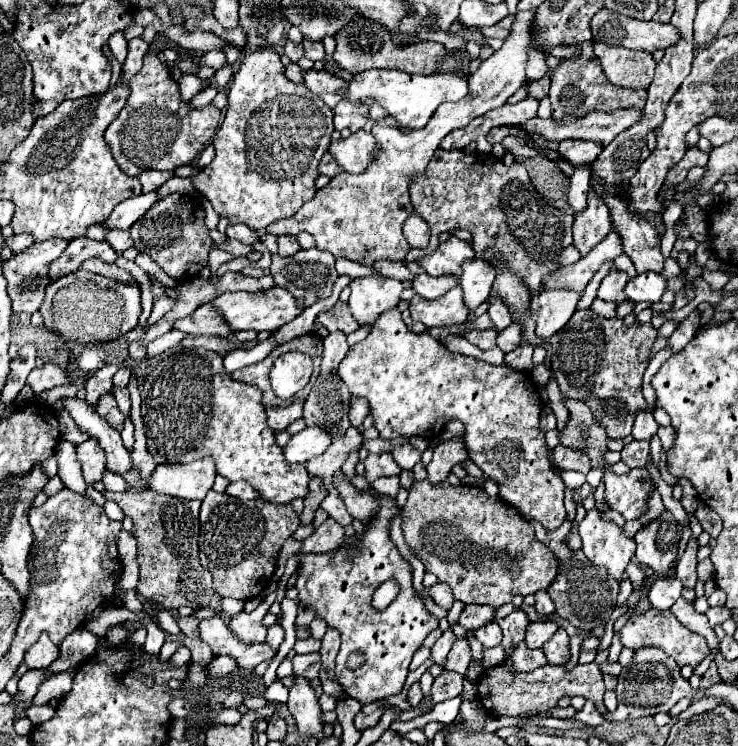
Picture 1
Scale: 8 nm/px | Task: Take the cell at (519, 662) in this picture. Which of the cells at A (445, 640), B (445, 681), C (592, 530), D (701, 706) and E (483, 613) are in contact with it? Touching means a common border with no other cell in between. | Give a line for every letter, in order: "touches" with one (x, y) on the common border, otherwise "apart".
A: apart
B: apart
C: apart
D: apart
E: apart

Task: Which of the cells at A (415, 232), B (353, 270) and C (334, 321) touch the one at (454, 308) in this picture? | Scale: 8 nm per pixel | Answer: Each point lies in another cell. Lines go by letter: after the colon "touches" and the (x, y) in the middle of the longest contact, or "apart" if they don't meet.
A: apart
B: apart
C: apart

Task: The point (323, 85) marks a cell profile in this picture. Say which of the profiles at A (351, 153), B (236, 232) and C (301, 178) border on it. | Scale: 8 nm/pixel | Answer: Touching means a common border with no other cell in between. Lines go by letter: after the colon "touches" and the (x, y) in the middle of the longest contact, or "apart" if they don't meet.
A: apart
B: apart
C: touches (319, 97)

